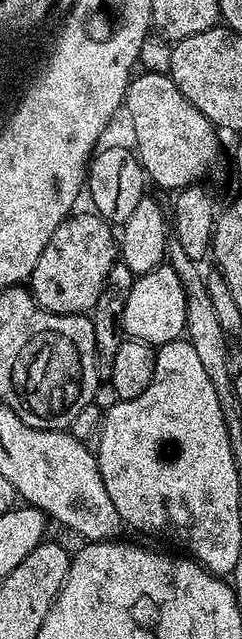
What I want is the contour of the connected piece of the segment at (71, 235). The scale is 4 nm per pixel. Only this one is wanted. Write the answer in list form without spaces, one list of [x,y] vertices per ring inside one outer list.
[[[90,211],[72,214],[53,230],[49,246],[41,250],[29,281],[36,302],[50,312],[87,314],[94,308],[112,266],[117,263],[117,236],[112,225]]]

